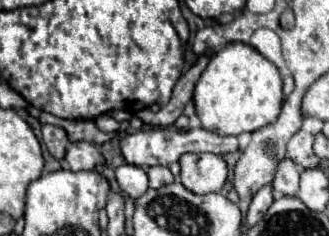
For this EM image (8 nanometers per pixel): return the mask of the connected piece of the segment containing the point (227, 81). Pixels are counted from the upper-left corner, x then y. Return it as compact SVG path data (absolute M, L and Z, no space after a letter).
M233 42L223 46L207 64L205 72L195 84L193 90L195 114L201 120L201 126L219 136L237 136L243 132L255 132L277 120L283 92L281 76L275 64L263 58L249 44Z

